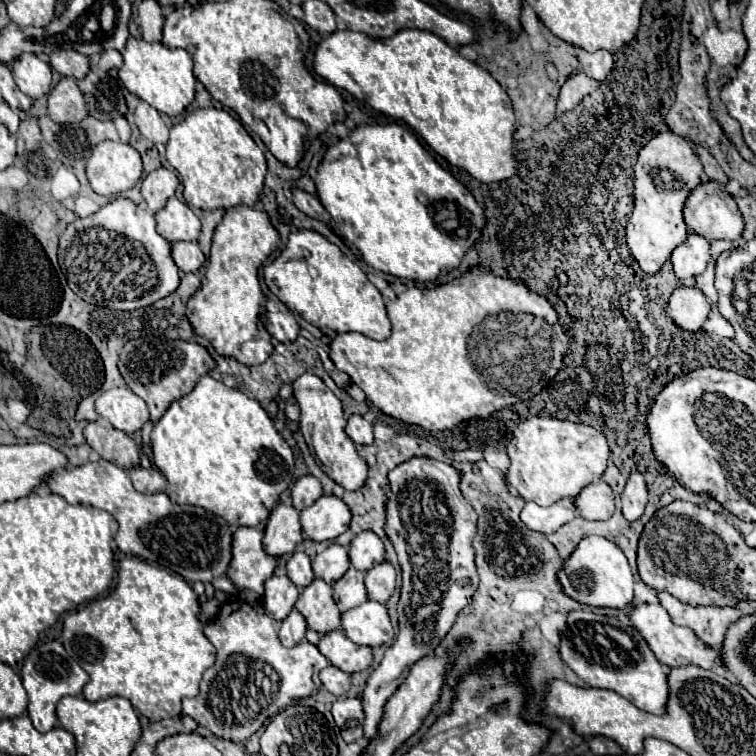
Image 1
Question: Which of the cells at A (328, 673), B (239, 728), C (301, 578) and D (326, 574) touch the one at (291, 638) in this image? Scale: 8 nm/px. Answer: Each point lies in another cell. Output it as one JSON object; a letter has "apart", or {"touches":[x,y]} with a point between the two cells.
{"A":"apart","B":{"touches":[282,643]},"C":"apart","D":"apart"}

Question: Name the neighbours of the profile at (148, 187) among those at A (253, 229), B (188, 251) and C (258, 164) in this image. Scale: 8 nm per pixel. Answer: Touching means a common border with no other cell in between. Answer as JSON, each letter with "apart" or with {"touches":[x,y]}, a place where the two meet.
{"A":"apart","B":"apart","C":{"touches":[178,175]}}

